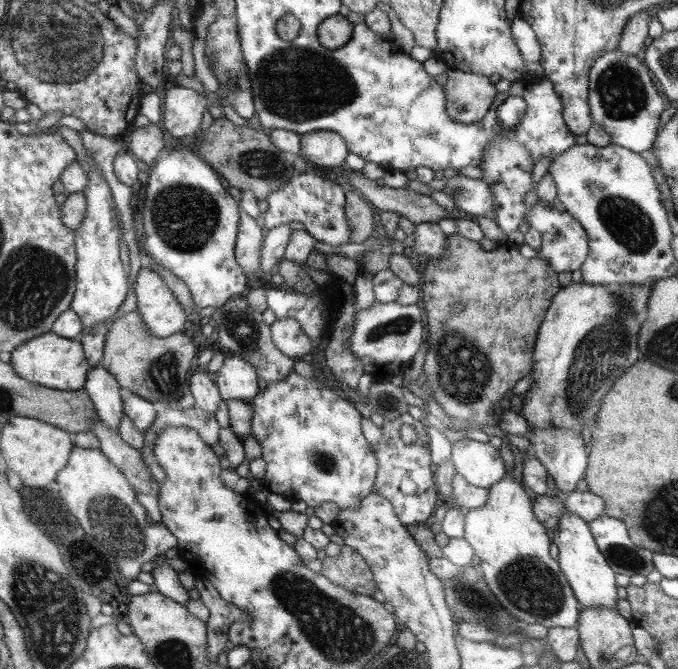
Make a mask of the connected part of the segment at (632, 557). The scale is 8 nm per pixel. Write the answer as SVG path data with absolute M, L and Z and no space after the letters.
M604 514L593 520L590 527L600 552L615 565L616 573L647 577L654 570L654 553L632 542L623 521Z

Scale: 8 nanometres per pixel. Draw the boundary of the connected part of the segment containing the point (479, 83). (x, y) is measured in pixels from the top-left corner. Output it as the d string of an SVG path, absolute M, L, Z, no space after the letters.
M449 69L447 72L448 81L443 86L444 93L446 93L447 100L447 114L452 120L460 121L464 125L473 125L477 123L483 124L484 118L499 93L496 91L495 85L490 82L490 78L480 76L476 73L464 72L458 69Z

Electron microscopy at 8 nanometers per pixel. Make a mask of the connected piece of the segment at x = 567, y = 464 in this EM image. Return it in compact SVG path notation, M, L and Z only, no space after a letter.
M567 428L533 430L529 435L531 447L528 452L534 454L544 464L547 474L552 476L556 487L564 493L554 498L563 500L572 492L576 491L578 480L583 478L587 473L590 454L586 452L586 444L584 443L583 437L581 434L577 434L575 430L567 430Z

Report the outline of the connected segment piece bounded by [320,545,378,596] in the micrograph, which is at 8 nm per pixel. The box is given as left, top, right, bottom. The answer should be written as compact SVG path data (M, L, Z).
M342 545L339 556L327 557L323 561L320 573L340 587L355 593L372 596L378 587L374 570L364 561L360 553L346 545Z

